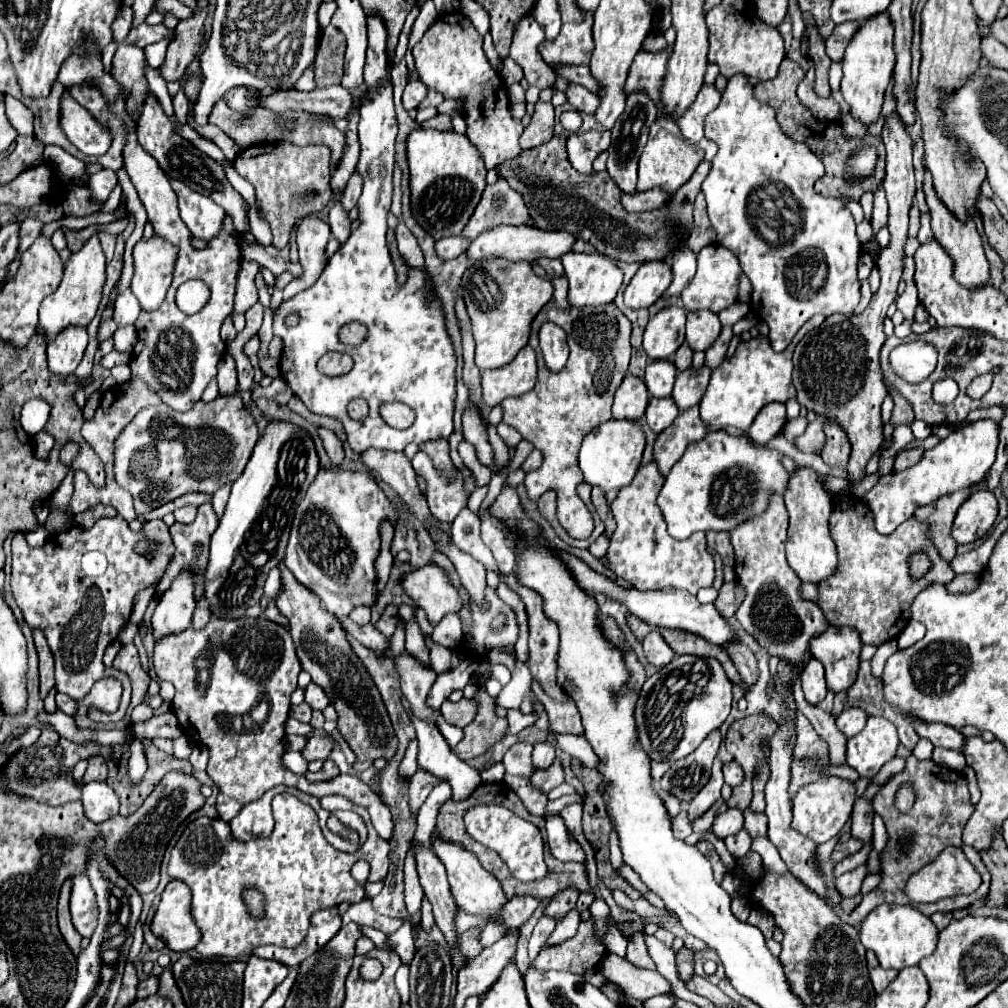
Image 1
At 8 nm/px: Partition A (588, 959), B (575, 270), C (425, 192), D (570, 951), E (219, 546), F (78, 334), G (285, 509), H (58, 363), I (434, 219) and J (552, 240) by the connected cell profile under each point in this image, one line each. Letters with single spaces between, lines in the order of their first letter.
A D
B
C I
E G
F H
J

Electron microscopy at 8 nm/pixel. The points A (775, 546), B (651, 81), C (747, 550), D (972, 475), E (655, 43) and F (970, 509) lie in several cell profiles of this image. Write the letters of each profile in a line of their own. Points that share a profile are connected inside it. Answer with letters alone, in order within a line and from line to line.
A C
B
D
E
F

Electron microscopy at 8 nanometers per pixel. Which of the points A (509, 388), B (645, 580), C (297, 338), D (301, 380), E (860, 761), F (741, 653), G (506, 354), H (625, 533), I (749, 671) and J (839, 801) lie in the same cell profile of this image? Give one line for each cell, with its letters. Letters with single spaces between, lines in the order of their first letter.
A
B H
C D
E
F I
G
J

